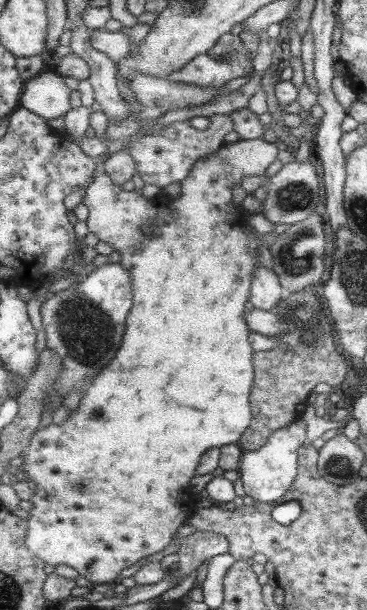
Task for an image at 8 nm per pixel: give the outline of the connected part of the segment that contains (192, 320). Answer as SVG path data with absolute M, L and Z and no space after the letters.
M259 138L254 140L237 140L231 143L223 143L219 149L215 149L212 153L207 153L207 157L201 157L190 169L190 172L187 173L187 177L183 177L180 183L180 193L176 198L169 197L165 195L162 191L157 193L151 198L145 198L142 195L139 195L135 190L125 191L121 189L119 185L115 185L113 181L111 181L110 177L107 177L107 172L103 168L102 165L99 165L96 169L95 173L95 181L87 187L85 190L85 195L83 201L90 209L90 216L88 219L88 229L91 233L95 233L97 237L99 237L100 241L105 241L107 244L111 245L113 251L117 251L120 255L120 262L121 266L127 270L127 274L129 274L129 285L132 294L132 307L129 309L127 318L125 319L125 324L127 325L127 333L123 333L123 349L119 349L119 357L115 357L115 361L111 361L111 365L107 365L107 369L103 369L103 373L99 373L99 377L95 377L95 381L91 380L91 383L87 384L87 390L81 396L80 403L76 410L74 410L69 418L63 422L62 425L54 425L50 424L48 427L43 427L43 429L39 429L36 433L34 438L31 441L31 444L28 448L24 449L24 457L26 458L19 469L26 475L26 479L28 481L33 481L36 484L36 491L31 499L33 507L29 510L30 516L28 518L29 521L29 532L27 532L27 547L33 551L33 553L37 554L40 558L45 561L45 563L57 566L57 565L69 565L69 567L74 567L77 569L77 572L83 577L89 580L93 586L106 583L106 584L114 584L118 581L119 576L118 574L122 569L126 567L131 567L133 563L138 562L141 557L147 557L147 555L153 555L153 553L163 553L163 549L167 549L167 545L171 545L171 541L175 541L175 533L179 533L179 526L180 525L187 525L187 516L189 515L189 507L185 505L187 501L191 501L191 477L195 477L195 467L199 463L201 455L203 455L204 451L211 448L220 448L223 445L230 445L230 444L237 444L237 442L242 438L242 434L246 432L246 430L250 426L250 421L253 419L253 414L249 413L249 404L250 401L247 401L247 395L249 395L249 385L251 385L251 375L253 375L253 371L251 371L251 343L249 341L250 338L250 329L245 323L245 311L244 305L247 300L249 300L250 295L250 287L252 281L254 281L254 271L255 267L253 267L253 261L255 261L255 255L257 255L257 243L263 243L267 249L271 244L275 243L275 238L277 235L275 233L268 232L264 234L259 234L255 232L255 237L249 237L249 235L245 235L245 231L247 229L243 229L245 227L245 223L241 225L239 223L239 219L233 215L233 209L235 209L235 205L231 203L231 183L241 185L242 178L246 175L264 175L265 169L276 160L277 155L277 148L275 144L266 142L265 140Z

